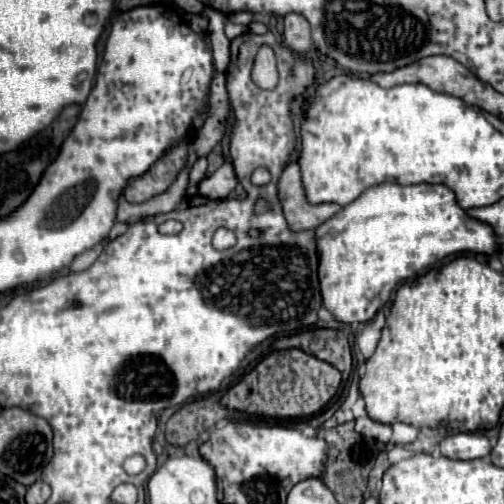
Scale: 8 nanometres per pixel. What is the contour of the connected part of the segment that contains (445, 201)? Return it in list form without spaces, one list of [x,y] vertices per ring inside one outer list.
[[[384,182],[364,190],[354,202],[344,206],[334,218],[316,228],[318,246],[318,282],[322,304],[334,314],[338,322],[354,324],[374,318],[380,306],[384,306],[396,288],[396,284],[420,276],[428,266],[444,260],[456,252],[480,252],[492,254],[498,250],[494,230],[488,224],[472,220],[454,200],[454,192],[446,186],[412,184],[402,186],[396,182]]]

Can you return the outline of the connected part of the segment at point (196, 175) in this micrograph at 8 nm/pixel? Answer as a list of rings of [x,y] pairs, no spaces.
[[[198,158],[196,162],[194,162],[194,168],[192,168],[192,172],[190,172],[190,184],[188,184],[188,194],[190,196],[194,196],[196,194],[196,184],[204,178],[204,174],[206,174],[206,158]]]

